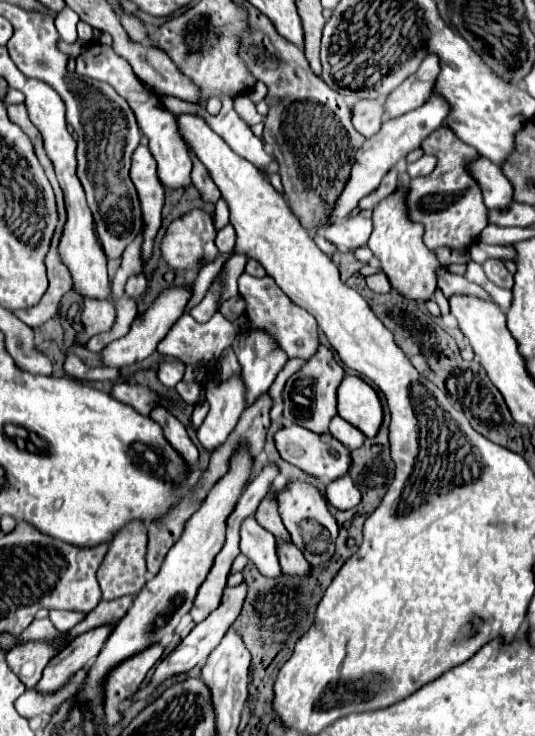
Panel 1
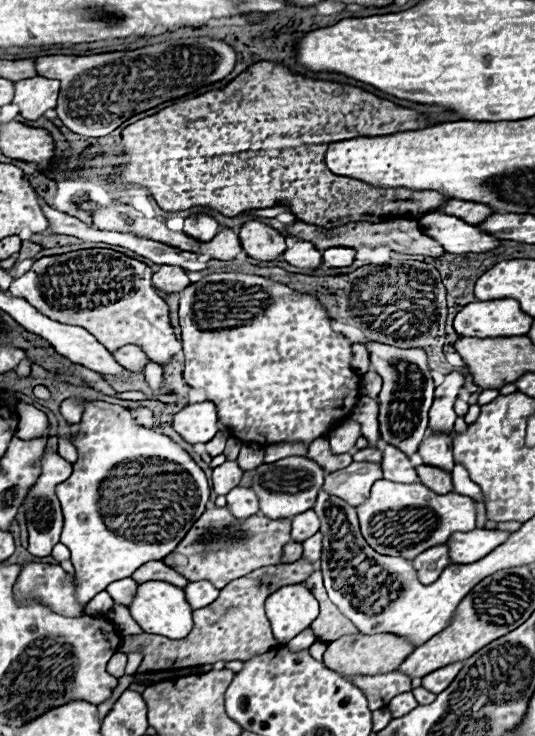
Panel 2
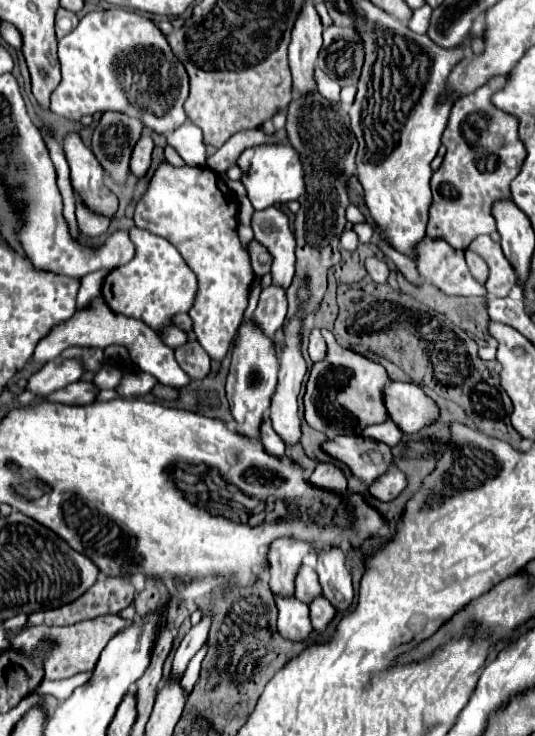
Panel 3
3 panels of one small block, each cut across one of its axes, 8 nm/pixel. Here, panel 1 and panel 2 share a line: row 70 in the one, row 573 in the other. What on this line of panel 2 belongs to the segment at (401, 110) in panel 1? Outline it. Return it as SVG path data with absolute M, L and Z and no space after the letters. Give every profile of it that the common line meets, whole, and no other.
M446 544L432 546L432 548L424 550L420 556L416 556L412 560L412 564L414 564L414 570L418 574L418 580L422 584L430 584L432 580L436 580L436 576L440 576L442 568L450 564Z

